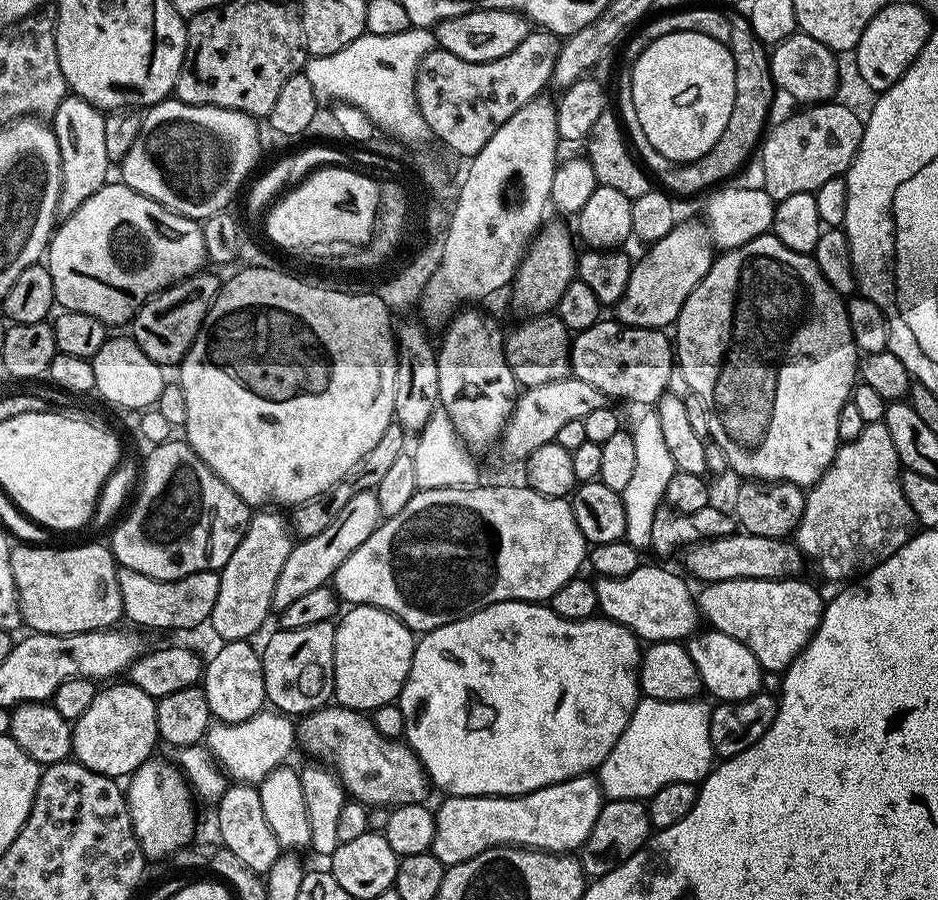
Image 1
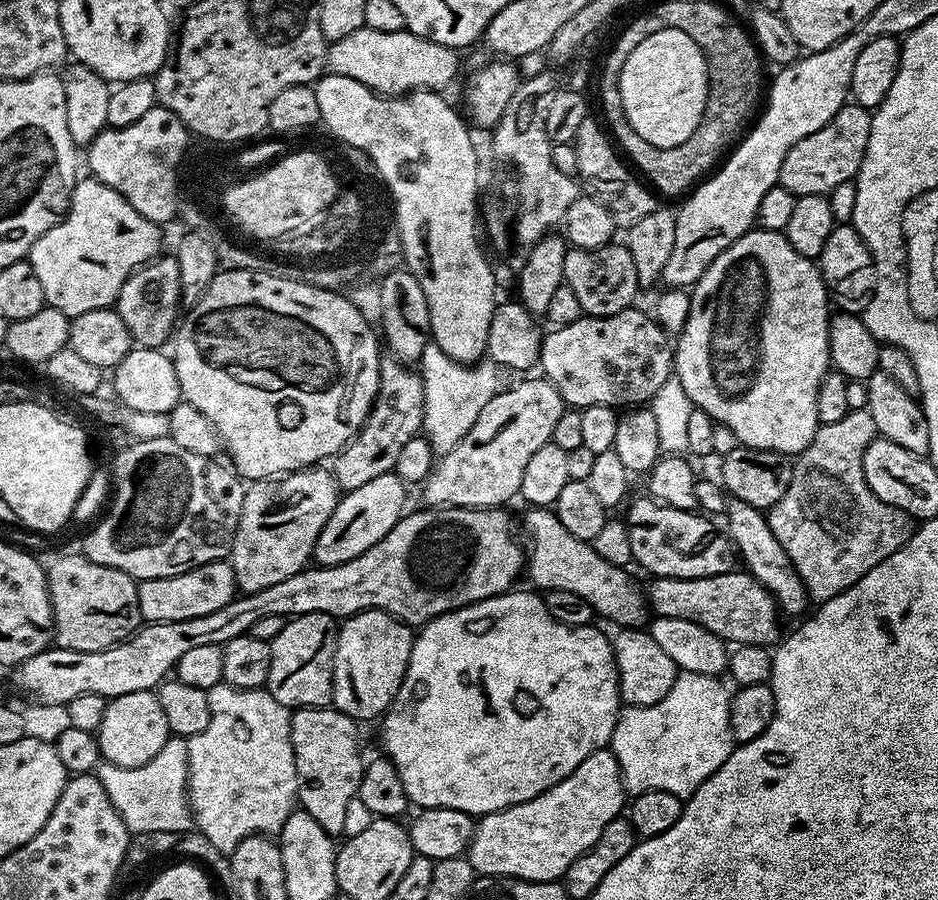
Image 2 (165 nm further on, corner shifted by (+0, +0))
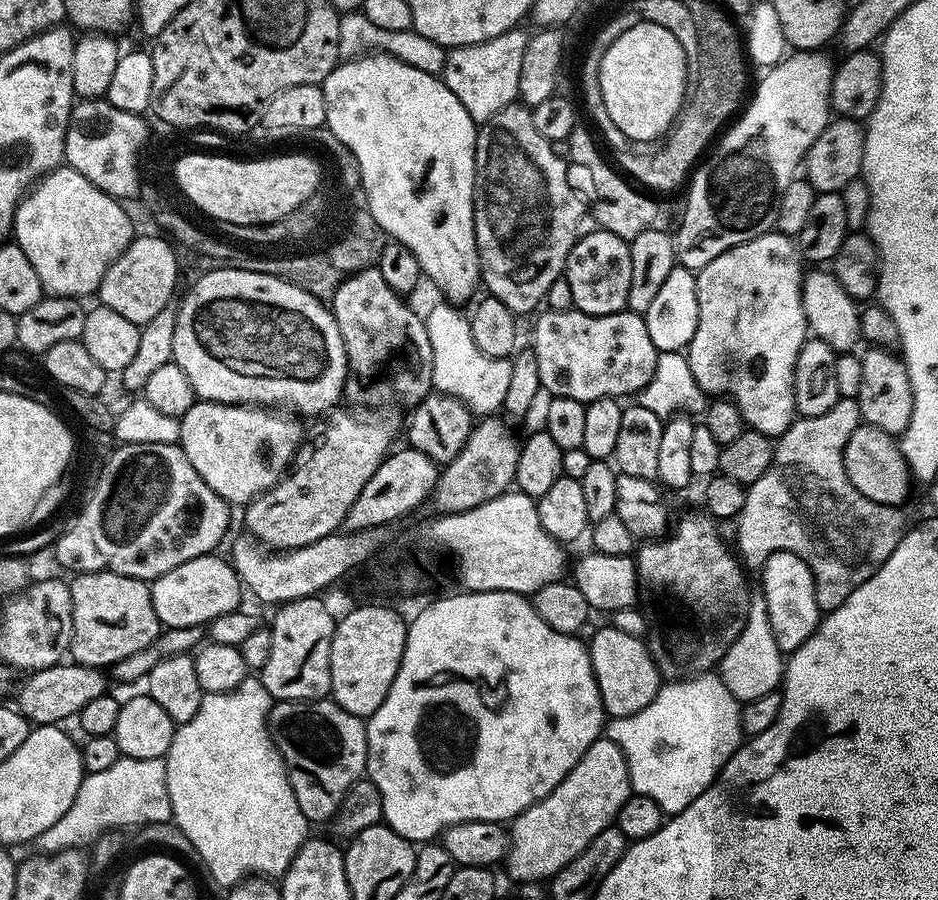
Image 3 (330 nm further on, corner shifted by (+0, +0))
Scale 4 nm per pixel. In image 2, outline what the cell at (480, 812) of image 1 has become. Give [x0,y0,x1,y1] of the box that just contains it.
[466,750,625,884]

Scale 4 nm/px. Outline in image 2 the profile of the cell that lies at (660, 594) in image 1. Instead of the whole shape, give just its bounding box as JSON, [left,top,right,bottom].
[524,506,650,626]

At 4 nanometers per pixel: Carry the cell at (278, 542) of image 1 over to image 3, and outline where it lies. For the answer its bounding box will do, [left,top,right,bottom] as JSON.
[243,406,402,550]

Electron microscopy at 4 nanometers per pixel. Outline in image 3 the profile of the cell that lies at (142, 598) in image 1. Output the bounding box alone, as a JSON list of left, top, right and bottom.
[150,554,241,628]

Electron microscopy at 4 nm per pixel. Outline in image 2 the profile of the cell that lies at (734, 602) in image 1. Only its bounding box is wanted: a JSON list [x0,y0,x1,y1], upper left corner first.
[646,570,781,646]

